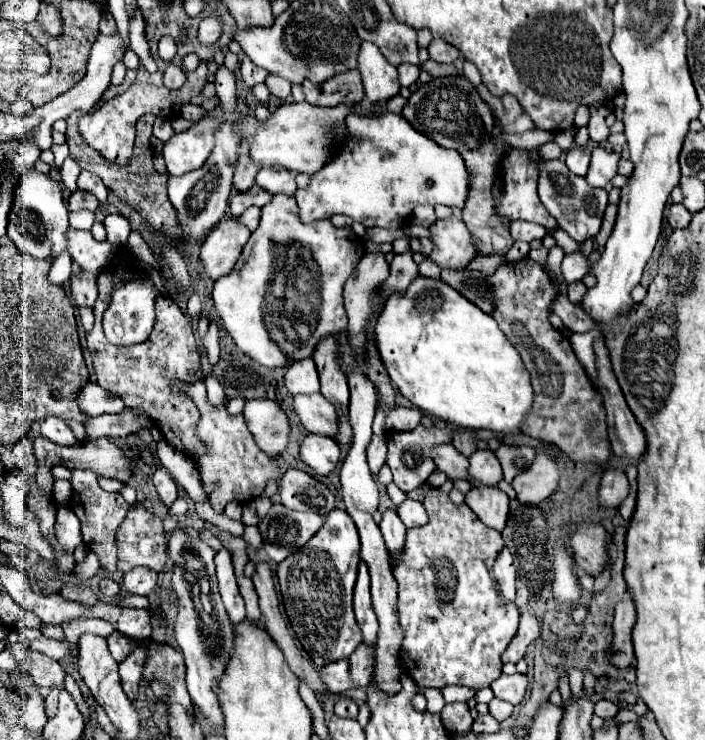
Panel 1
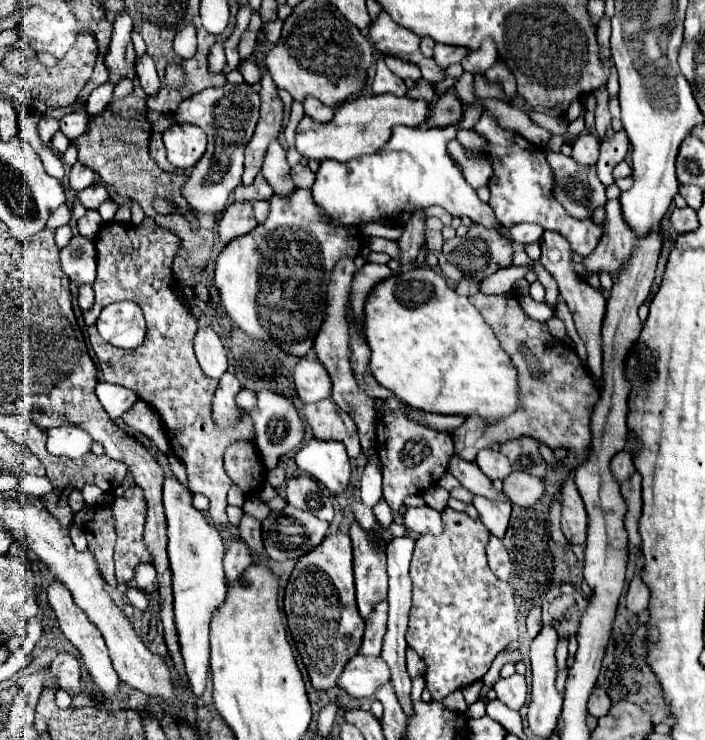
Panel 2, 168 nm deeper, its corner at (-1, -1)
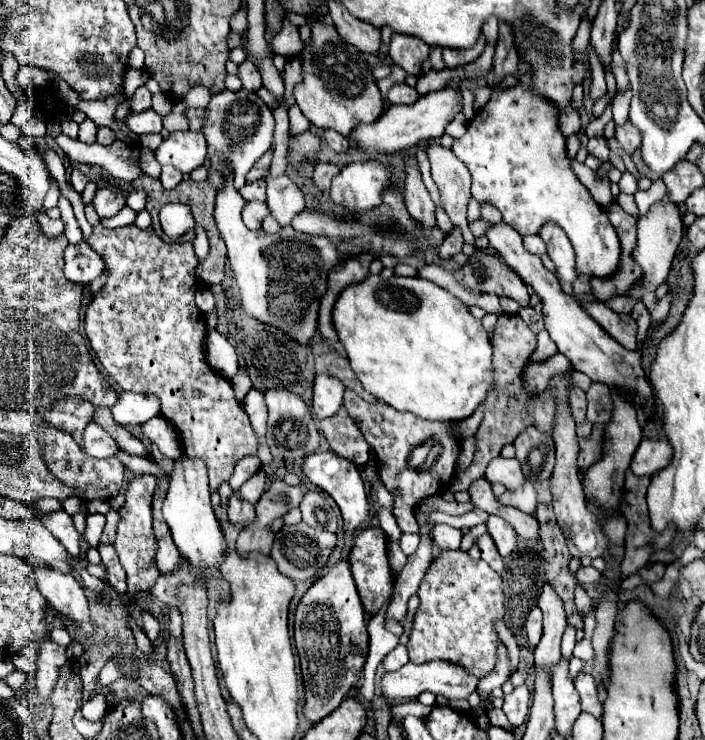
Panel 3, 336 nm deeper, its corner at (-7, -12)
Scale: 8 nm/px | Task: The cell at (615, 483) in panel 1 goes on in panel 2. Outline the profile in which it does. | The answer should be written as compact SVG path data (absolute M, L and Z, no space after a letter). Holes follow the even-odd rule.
M624 449L624 451L616 453L616 455L612 457L610 471L612 471L612 475L614 475L614 479L616 479L618 483L628 481L628 477L636 471L634 465L632 465L632 451L626 451L626 449Z

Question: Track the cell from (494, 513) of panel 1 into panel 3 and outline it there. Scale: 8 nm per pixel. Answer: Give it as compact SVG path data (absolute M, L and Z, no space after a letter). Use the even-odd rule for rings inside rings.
M490 516L486 526L488 526L490 536L496 542L496 548L500 552L500 556L508 556L516 548L516 532L514 532L514 528L506 520L502 520L500 516Z

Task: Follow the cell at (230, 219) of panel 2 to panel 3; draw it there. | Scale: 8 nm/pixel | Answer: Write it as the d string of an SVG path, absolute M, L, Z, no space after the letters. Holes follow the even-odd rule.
M248 202L244 212L242 212L242 218L244 218L244 224L250 228L250 230L258 230L262 226L262 220L270 214L266 202Z

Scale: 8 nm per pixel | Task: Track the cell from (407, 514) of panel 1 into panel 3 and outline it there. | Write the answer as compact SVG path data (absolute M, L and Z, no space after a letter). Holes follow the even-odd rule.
M436 524L432 530L432 536L434 536L434 544L442 550L458 550L460 548L462 532L458 528L452 528L448 524Z

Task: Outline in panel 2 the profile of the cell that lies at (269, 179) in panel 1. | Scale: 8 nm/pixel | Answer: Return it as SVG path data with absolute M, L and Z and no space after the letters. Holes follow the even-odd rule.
M300 163L290 169L290 179L294 181L296 189L310 189L314 183L314 177L316 175L310 171L310 167L302 167Z

